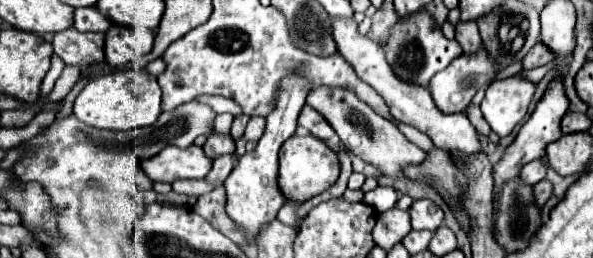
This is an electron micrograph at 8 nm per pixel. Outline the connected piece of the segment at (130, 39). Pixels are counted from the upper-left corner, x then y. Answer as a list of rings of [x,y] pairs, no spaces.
[[[111,25],[105,33],[105,61],[111,67],[143,57],[153,47],[153,33],[149,29],[133,29],[125,25]]]

